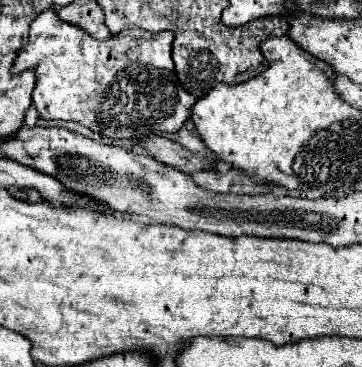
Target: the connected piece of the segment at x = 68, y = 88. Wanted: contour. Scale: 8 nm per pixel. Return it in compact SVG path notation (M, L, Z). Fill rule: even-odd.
M46 9L46 13L40 13L30 25L30 41L20 49L14 61L14 71L18 73L30 67L36 69L38 81L32 93L32 101L38 109L38 115L44 119L78 121L92 131L104 133L112 139L130 139L134 133L176 133L190 117L190 109L196 103L196 97L186 93L186 89L178 83L172 61L172 41L174 33L170 31L146 33L146 29L124 29L118 33L118 37L98 41L84 29L78 29L78 25L64 23L56 9Z

